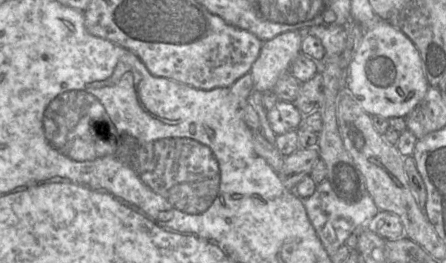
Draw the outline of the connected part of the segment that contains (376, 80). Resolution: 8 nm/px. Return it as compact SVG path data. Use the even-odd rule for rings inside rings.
M383 19L366 29L350 64L347 87L368 114L405 117L425 97L429 86L420 53L405 33Z

